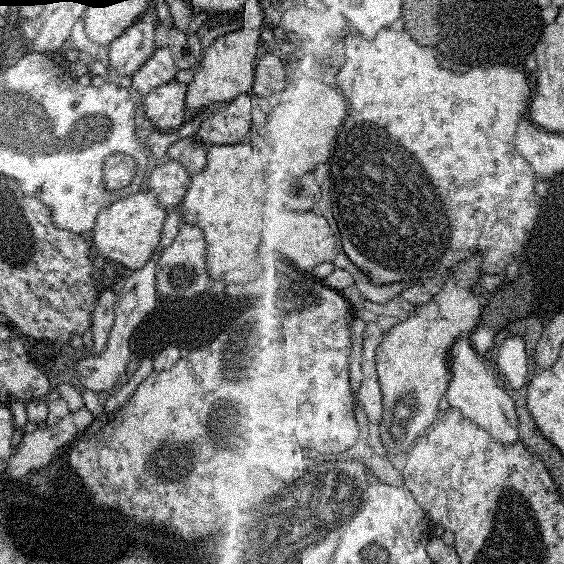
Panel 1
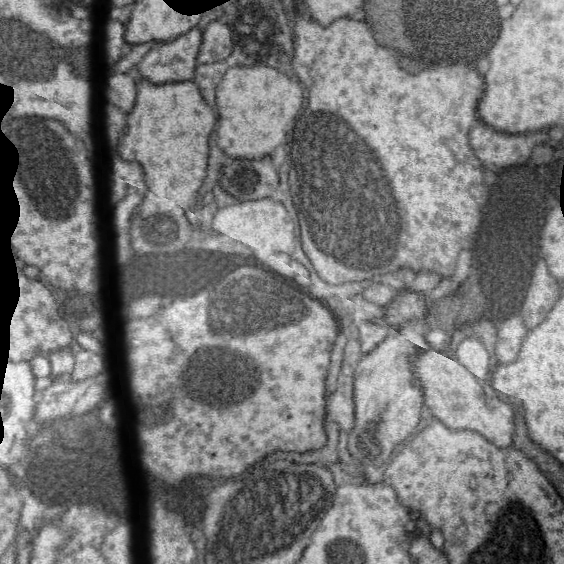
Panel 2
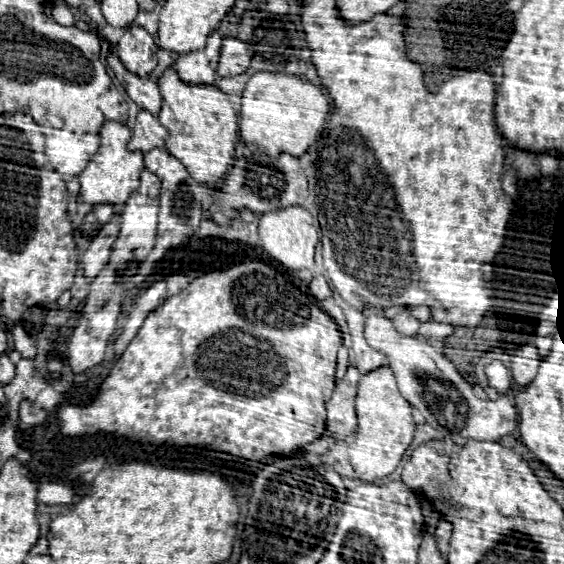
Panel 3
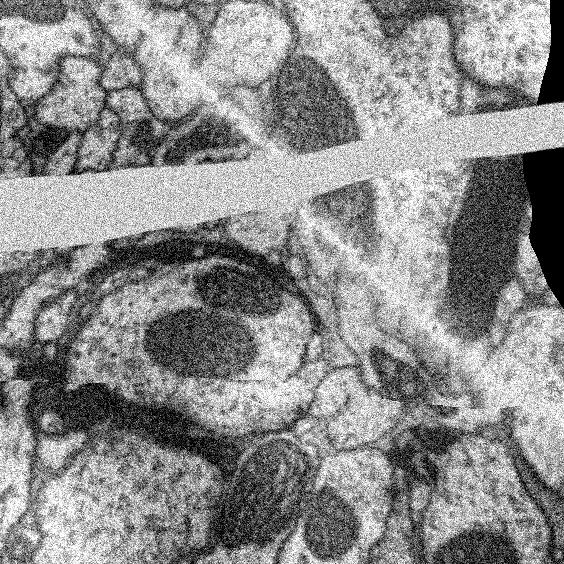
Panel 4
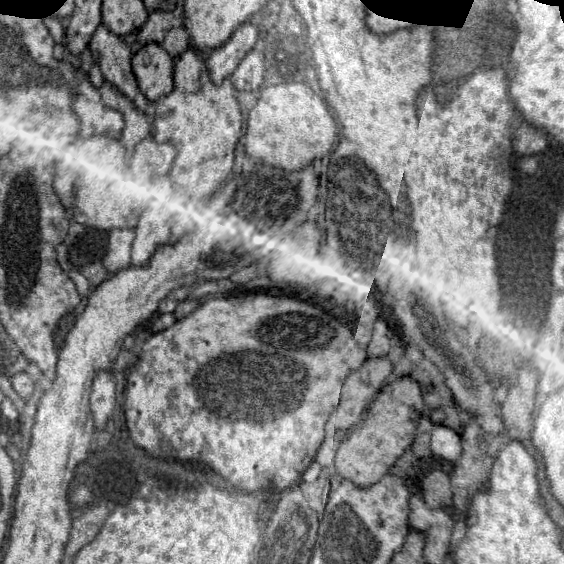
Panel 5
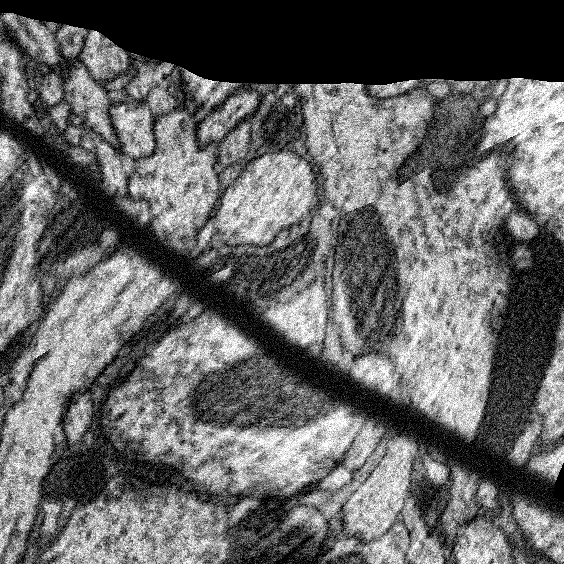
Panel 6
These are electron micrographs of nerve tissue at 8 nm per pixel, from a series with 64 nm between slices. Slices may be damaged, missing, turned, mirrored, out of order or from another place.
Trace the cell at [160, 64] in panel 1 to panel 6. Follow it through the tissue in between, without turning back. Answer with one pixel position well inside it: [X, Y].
[103, 58]

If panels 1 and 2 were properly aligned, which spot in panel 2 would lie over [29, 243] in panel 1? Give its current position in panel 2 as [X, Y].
[69, 184]

